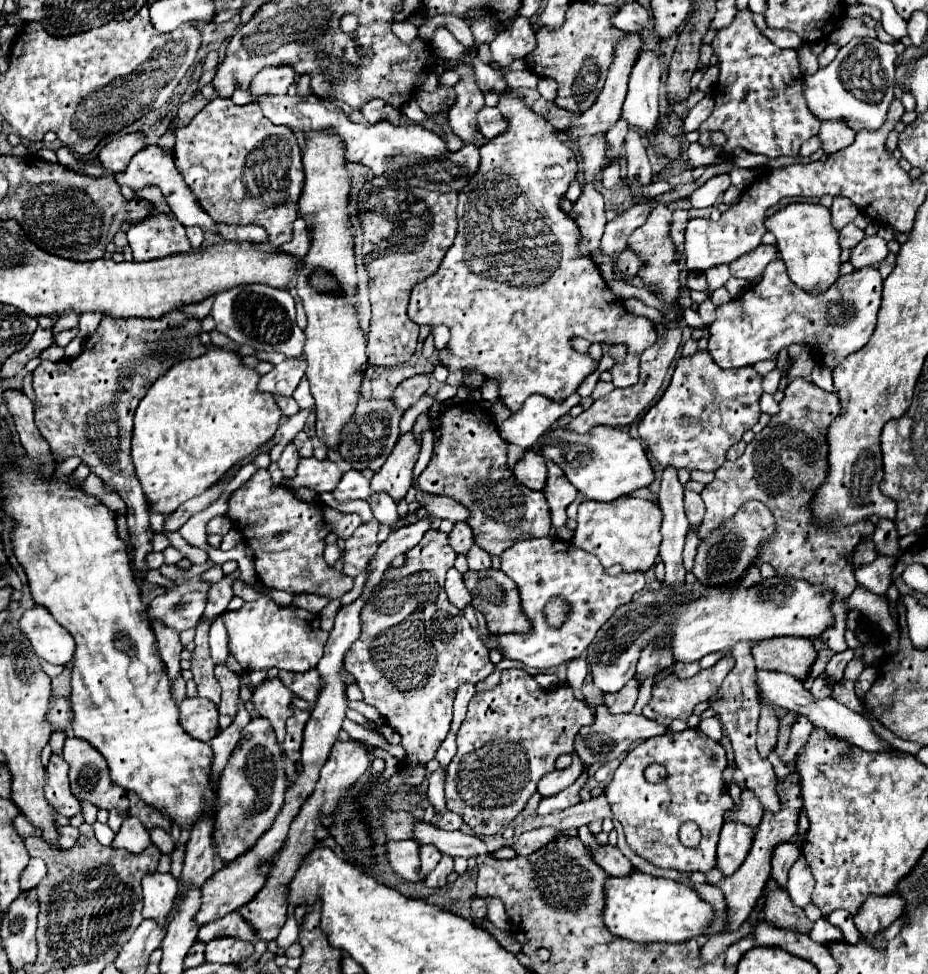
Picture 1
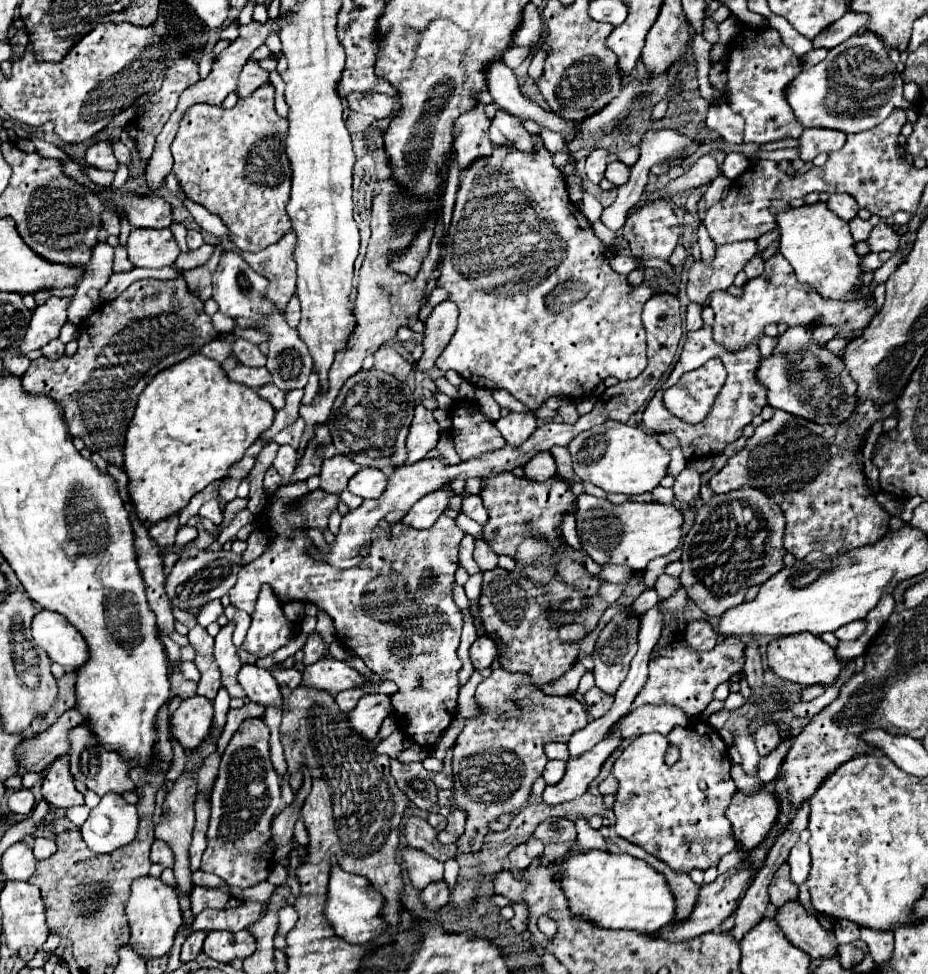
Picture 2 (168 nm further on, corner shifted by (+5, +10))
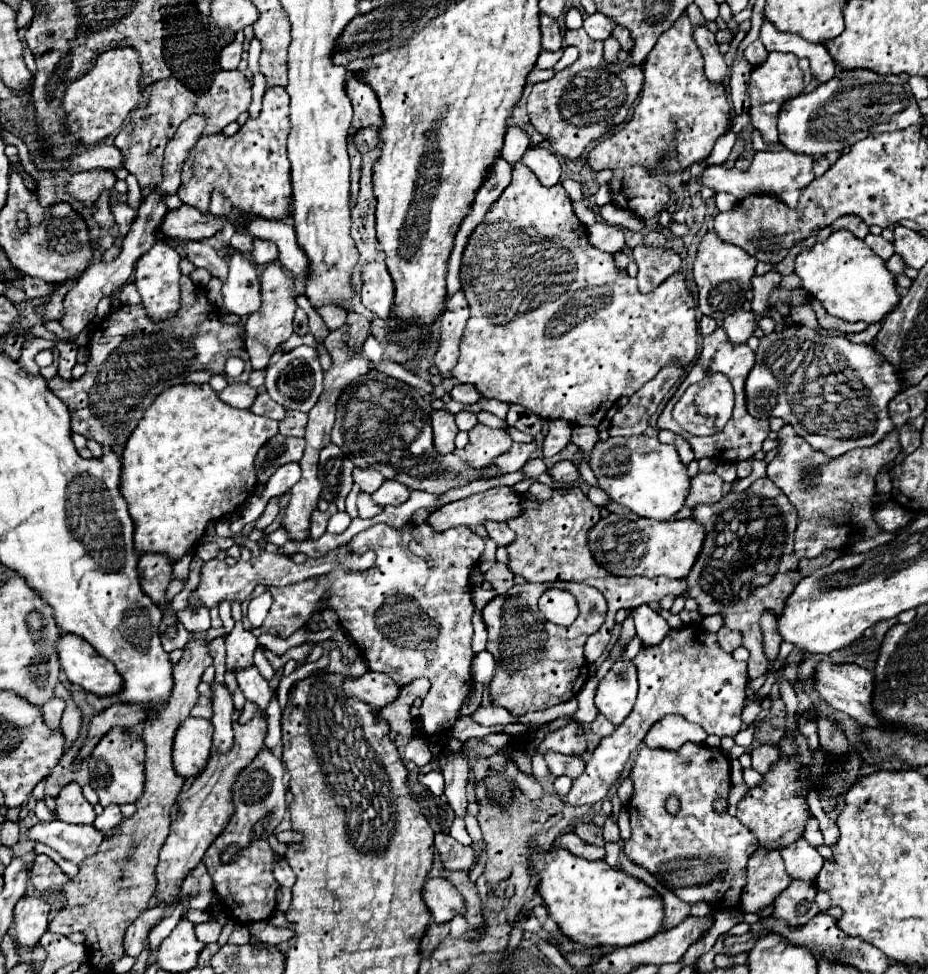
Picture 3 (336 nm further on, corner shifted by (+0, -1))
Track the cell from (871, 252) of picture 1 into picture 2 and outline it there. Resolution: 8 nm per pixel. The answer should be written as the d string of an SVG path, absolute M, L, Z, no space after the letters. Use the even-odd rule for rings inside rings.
M880 222L870 232L868 244L870 244L872 252L882 252L882 250L896 252L900 248L900 236L898 236L898 232L892 226L888 226L886 222Z

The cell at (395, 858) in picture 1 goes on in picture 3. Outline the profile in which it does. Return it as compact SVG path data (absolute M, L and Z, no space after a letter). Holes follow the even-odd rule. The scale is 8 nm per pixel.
M427 879L423 887L423 901L437 923L451 921L457 913L463 915L463 897L447 879Z

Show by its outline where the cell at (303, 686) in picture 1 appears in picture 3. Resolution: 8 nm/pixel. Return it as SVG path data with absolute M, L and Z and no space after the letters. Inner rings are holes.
M367 671L361 677L347 677L343 681L343 691L349 699L357 699L371 705L373 709L379 709L391 703L401 689L387 675Z

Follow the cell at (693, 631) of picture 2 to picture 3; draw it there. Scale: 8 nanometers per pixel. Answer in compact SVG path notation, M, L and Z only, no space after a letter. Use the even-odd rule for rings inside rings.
M721 627L717 631L717 643L723 651L731 653L733 649L737 649L741 645L741 635L739 635L739 631L727 631L727 627Z

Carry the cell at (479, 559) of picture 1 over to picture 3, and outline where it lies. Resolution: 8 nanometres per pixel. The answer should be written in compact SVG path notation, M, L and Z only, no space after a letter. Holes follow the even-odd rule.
M493 563L493 567L485 573L485 579L493 585L497 593L505 593L513 585L513 573L505 563Z

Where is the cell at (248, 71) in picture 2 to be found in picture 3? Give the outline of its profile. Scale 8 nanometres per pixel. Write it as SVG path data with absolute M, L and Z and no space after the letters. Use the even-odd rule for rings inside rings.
M219 71L213 79L213 83L203 89L201 93L195 93L187 89L179 79L167 77L155 83L147 103L139 105L135 111L131 111L127 123L115 137L115 147L119 147L125 155L125 167L129 173L133 173L139 181L139 187L155 185L161 179L161 167L163 167L163 149L167 139L175 133L179 123L187 119L191 113L203 113L207 115L207 127L203 133L217 133L231 121L235 121L241 113L245 113L251 105L251 83L247 77L239 71Z

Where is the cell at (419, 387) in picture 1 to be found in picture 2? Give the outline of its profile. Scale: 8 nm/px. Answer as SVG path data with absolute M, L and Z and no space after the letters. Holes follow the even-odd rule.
M444 300L438 306L434 306L430 316L424 320L426 326L422 342L424 356L416 364L418 370L426 372L434 366L436 358L444 352L446 342L450 342L450 338L454 336L456 322L458 322L458 306L452 300Z

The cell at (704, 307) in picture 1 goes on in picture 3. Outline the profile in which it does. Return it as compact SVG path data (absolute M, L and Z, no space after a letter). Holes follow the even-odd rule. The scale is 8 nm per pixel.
M707 231L707 235L699 243L697 259L693 263L693 277L699 289L701 313L721 323L727 315L741 309L745 301L745 291L751 285L751 277L755 273L755 265L757 265L757 259L753 255L745 253L735 245L719 241L715 231Z

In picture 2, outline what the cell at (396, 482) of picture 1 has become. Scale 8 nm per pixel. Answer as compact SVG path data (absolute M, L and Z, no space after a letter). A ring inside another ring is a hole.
M422 404L416 406L410 434L406 440L406 446L408 446L406 464L414 464L414 462L422 460L432 448L436 448L438 438L440 438L440 428L438 428L438 422L436 422L432 410L426 410Z

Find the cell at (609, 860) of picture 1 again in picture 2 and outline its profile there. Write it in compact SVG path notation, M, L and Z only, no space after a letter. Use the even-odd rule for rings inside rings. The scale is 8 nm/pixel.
M586 818L576 820L576 830L578 830L578 840L576 846L578 850L586 852L586 850L606 850L606 840L598 834L598 830L594 830Z

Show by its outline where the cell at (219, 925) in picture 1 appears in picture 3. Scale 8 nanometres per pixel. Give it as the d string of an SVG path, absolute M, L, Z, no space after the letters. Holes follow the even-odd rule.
M211 919L207 923L201 923L201 925L195 925L195 935L201 943L213 943L219 939L219 933L221 933L221 925Z

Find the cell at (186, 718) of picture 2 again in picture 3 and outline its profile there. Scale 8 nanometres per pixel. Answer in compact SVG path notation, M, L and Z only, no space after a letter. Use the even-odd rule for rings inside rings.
M189 717L179 725L173 741L173 765L179 775L187 779L203 771L211 751L211 735L209 719Z

